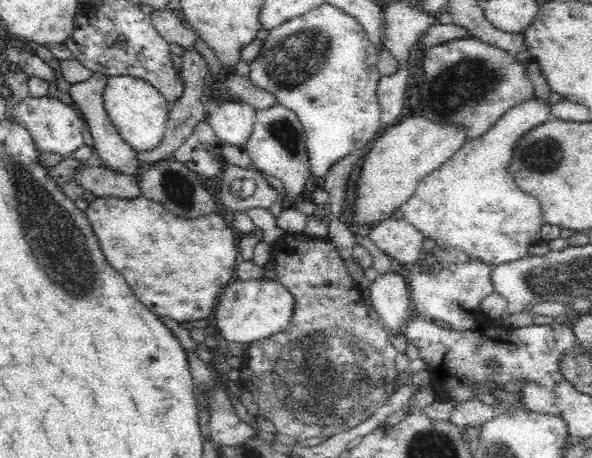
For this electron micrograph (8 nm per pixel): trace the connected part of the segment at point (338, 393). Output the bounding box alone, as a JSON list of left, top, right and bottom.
[241,233,401,441]

